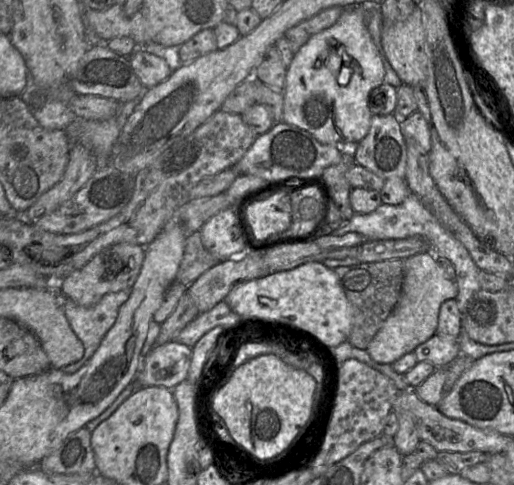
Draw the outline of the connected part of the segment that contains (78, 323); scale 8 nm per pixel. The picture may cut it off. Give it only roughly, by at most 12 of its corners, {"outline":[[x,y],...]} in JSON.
{"outline":[[128,290],[83,307],[59,292],[65,317],[84,348],[60,370],[75,373],[115,323]]}

